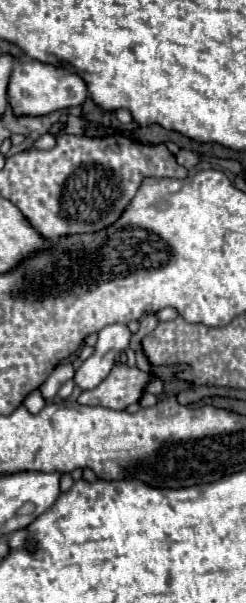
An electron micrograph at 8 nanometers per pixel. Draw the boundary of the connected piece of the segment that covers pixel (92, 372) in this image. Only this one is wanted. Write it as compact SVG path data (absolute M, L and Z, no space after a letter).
M128 325L104 327L98 335L96 353L80 365L80 369L74 375L74 383L84 391L94 389L98 383L102 383L110 373L114 361L120 357L120 353L128 349L130 337L132 333Z

